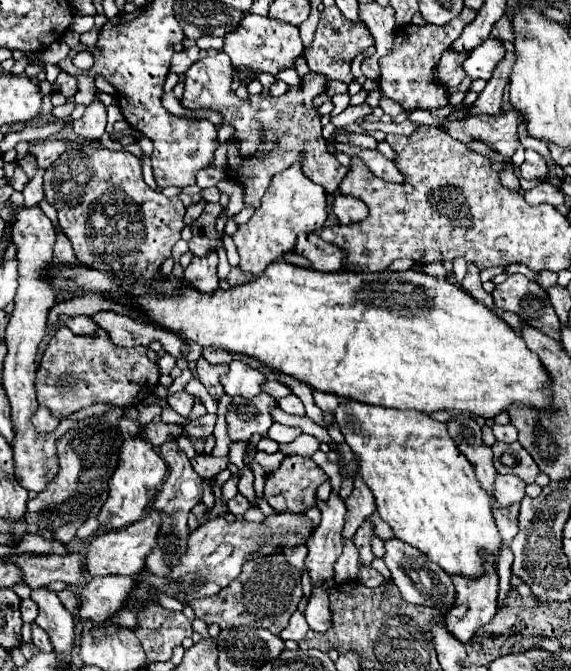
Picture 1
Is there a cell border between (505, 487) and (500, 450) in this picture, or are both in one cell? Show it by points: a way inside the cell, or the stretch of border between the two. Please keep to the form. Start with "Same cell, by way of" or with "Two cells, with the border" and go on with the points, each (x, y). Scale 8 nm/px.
Two cells, with the border (497, 474), (516, 475), (518, 476), (518, 478), (520, 478), (520, 480), (523, 480), (527, 485)

